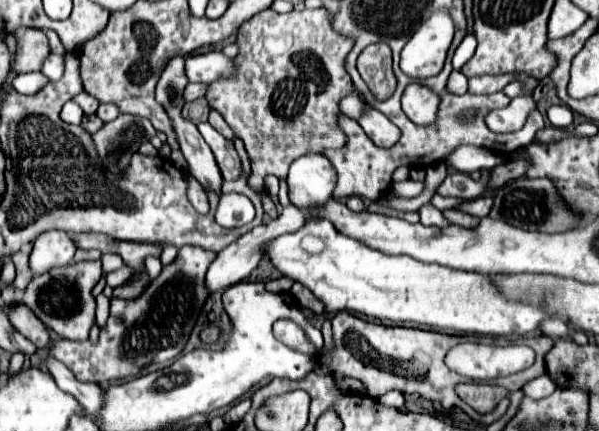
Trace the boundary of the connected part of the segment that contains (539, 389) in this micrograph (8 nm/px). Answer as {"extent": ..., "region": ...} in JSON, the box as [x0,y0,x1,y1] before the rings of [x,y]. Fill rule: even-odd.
{"extent":[524,379,556,399],"region":[[[534,379],[534,381],[528,381],[524,385],[524,393],[532,399],[548,397],[554,393],[554,389],[556,389],[556,383],[552,379]]]}

